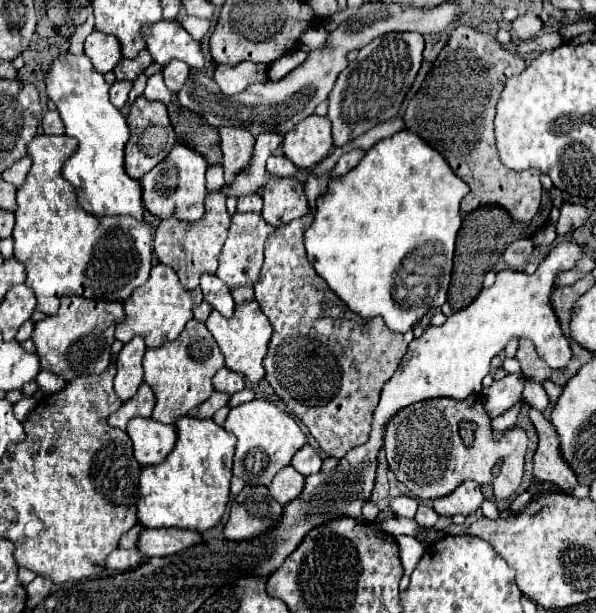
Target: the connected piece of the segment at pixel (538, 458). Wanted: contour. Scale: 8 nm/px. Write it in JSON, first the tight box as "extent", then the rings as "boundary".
{"extent":[530,408,578,490],"boundary":[[[530,408],[530,420],[534,422],[539,439],[533,457],[534,478],[552,482],[560,490],[572,490],[578,486],[578,478],[574,470],[570,470],[570,464],[562,458],[562,450],[558,450],[558,434],[554,434],[552,422],[536,408]]]}

